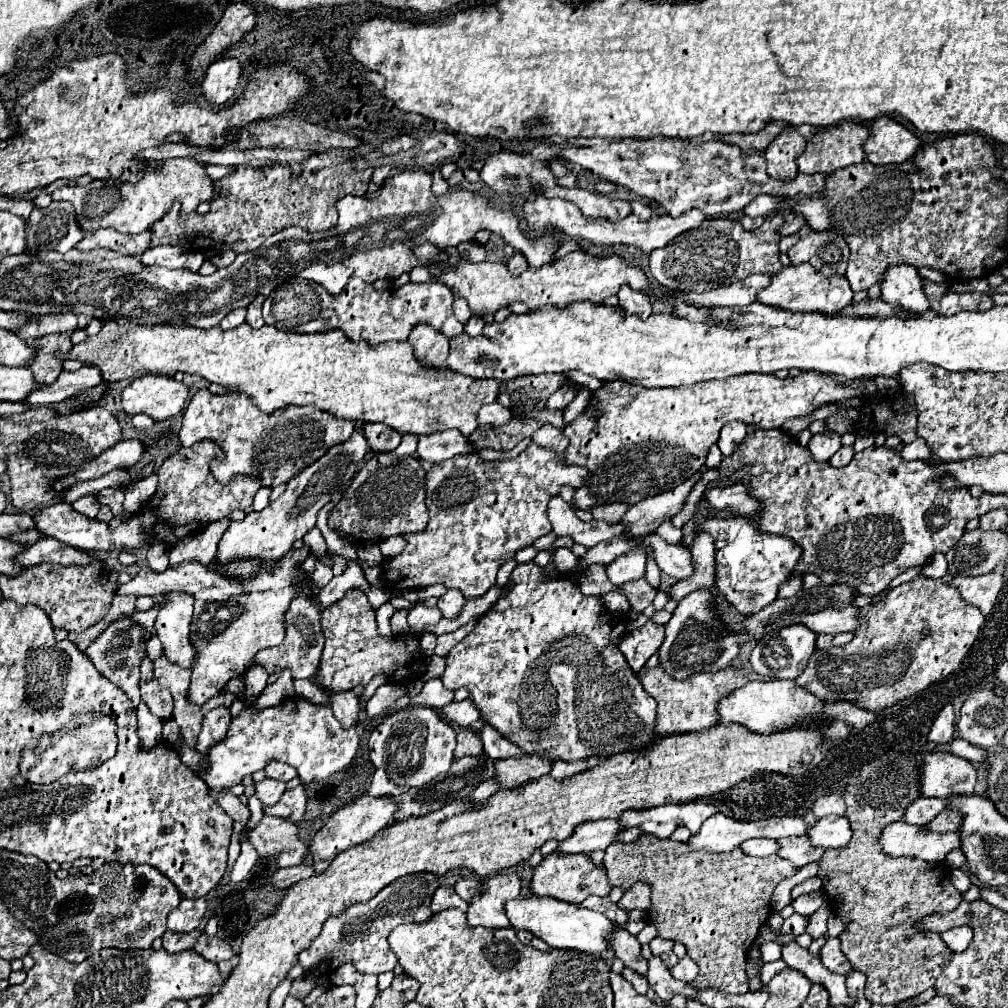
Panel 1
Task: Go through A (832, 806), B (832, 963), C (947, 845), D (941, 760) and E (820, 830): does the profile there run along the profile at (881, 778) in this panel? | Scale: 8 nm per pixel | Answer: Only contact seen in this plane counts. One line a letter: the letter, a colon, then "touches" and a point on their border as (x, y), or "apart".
A: touches (845, 803)
B: touches (843, 953)
C: touches (901, 856)
D: touches (919, 775)
E: touches (849, 840)

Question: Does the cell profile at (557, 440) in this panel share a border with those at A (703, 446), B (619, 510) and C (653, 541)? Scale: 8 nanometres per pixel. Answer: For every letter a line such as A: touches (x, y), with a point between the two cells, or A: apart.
A: touches (567, 439)
B: apart
C: apart

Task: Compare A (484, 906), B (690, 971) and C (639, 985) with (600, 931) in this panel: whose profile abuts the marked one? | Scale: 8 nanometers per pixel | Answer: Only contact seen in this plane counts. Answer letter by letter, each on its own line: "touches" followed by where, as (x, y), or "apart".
A: touches (504, 911)
B: apart
C: apart

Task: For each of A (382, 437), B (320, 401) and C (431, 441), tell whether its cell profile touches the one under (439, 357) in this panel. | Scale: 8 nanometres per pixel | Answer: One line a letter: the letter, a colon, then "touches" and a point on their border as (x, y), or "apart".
A: apart
B: touches (419, 360)
C: apart

